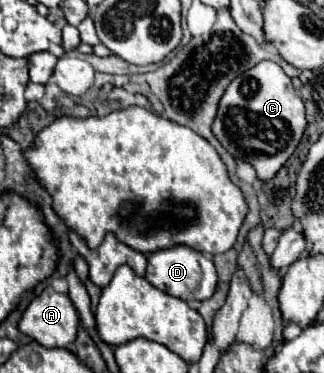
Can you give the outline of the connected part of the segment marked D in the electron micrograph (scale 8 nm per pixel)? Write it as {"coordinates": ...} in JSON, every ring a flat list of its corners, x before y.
{"coordinates":[[174,245,168,249,160,249,154,251,148,257,148,269,144,275,154,287,184,299,184,301,206,301,214,295,216,291,216,283,218,283,218,275,216,275,216,267,212,263,212,259,188,245]]}

